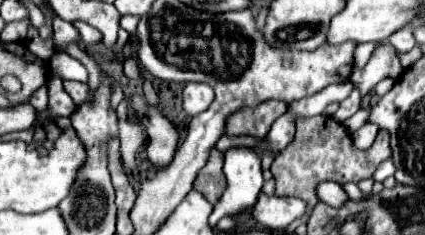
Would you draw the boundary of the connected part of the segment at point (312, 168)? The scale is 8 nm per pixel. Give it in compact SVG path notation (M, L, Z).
M315 115L315 117L299 117L297 119L297 135L295 135L295 143L291 143L283 155L279 159L275 159L275 163L271 165L271 173L275 177L275 183L277 183L277 191L275 195L283 195L283 197L299 197L303 201L307 201L311 207L315 207L319 203L319 199L315 197L315 187L321 183L321 181L339 181L339 183L359 183L363 179L369 179L373 177L375 173L375 167L379 167L381 161L385 159L391 159L391 147L389 147L389 135L387 131L379 131L375 143L367 149L367 151L361 151L355 147L353 139L351 139L351 133L347 131L345 125L337 123L333 117L329 115Z

